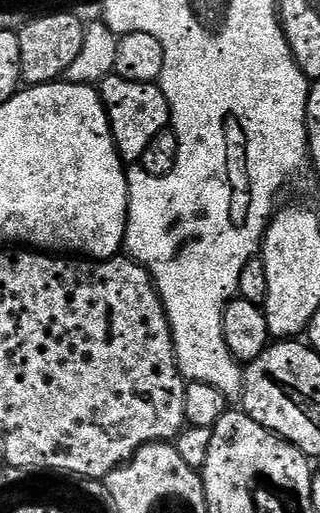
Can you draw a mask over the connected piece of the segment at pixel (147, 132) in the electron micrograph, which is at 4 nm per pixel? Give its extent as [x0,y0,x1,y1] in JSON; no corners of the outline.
[98,75,171,163]

